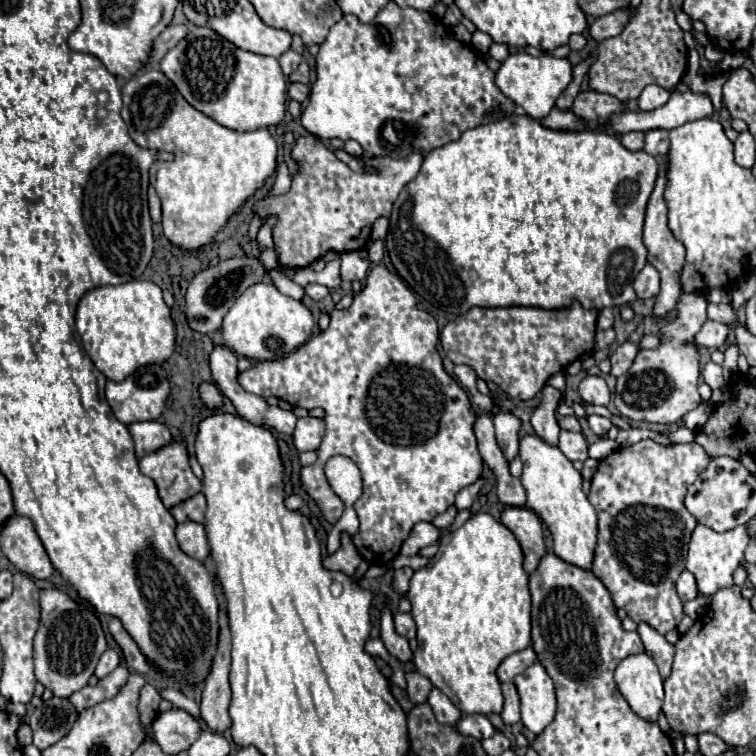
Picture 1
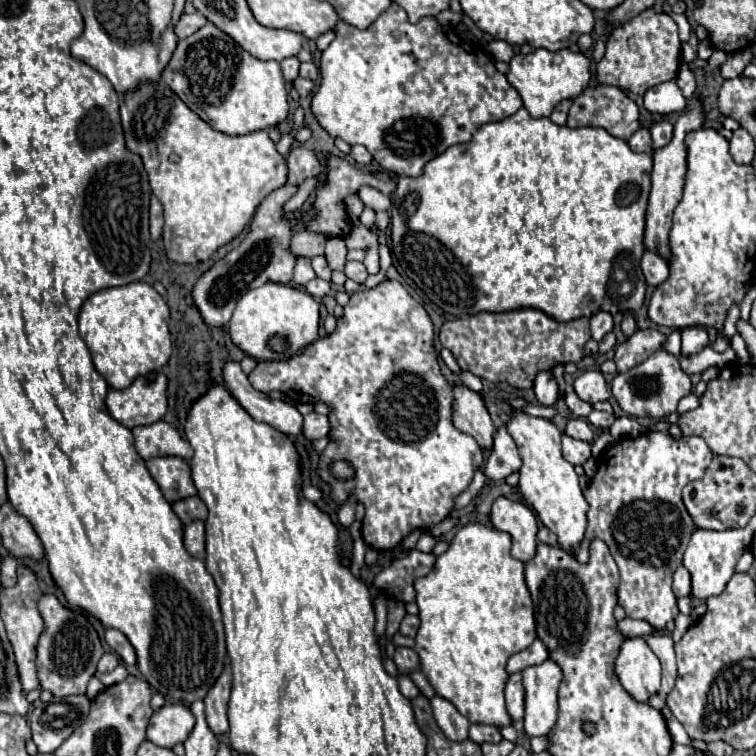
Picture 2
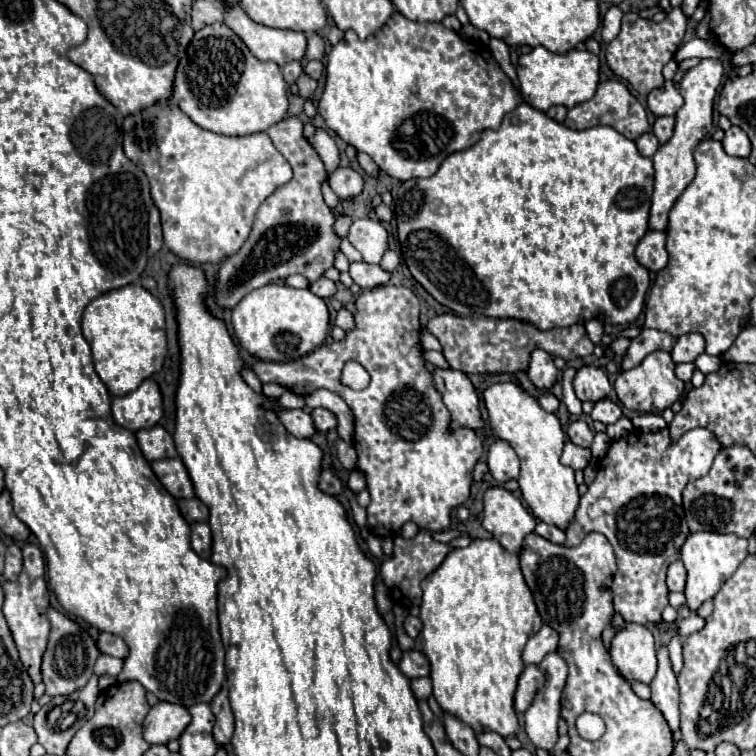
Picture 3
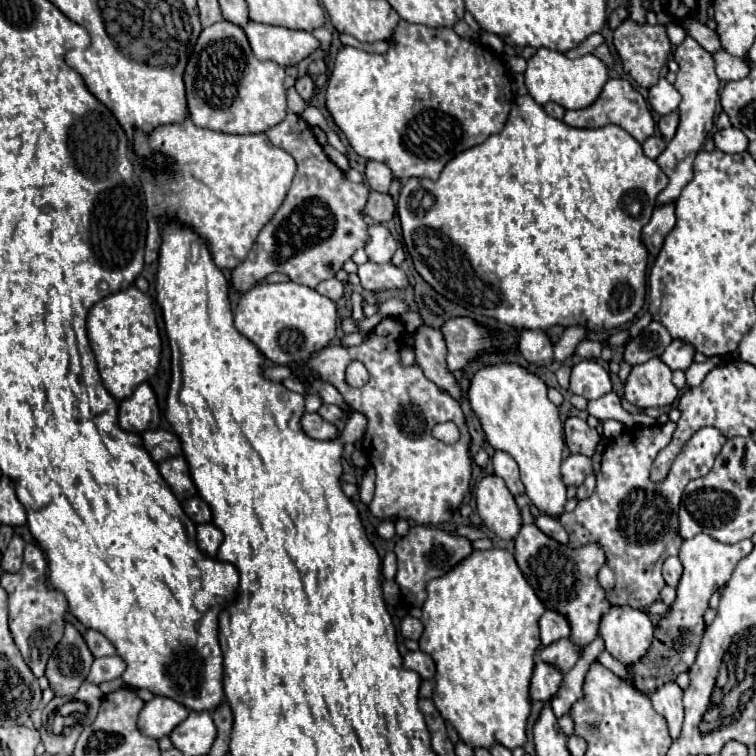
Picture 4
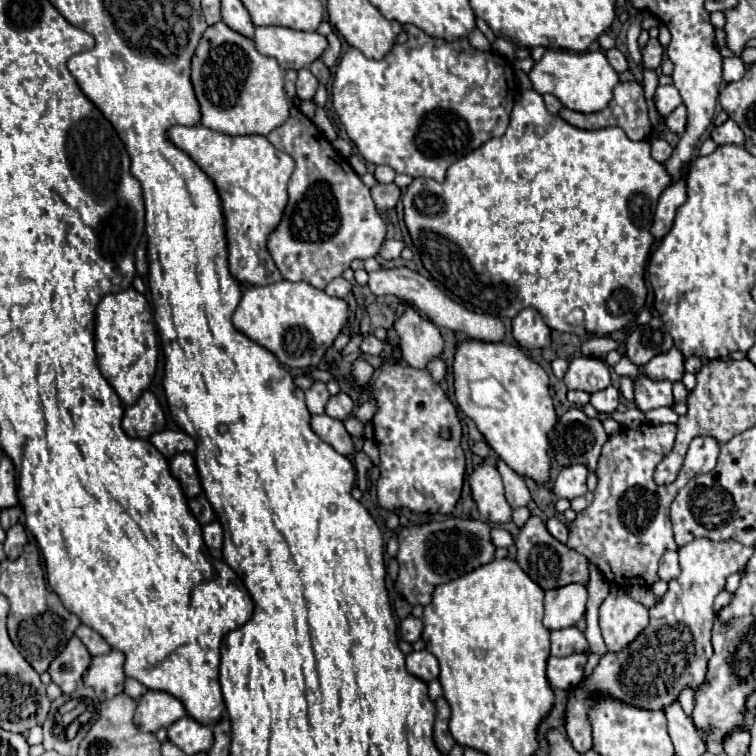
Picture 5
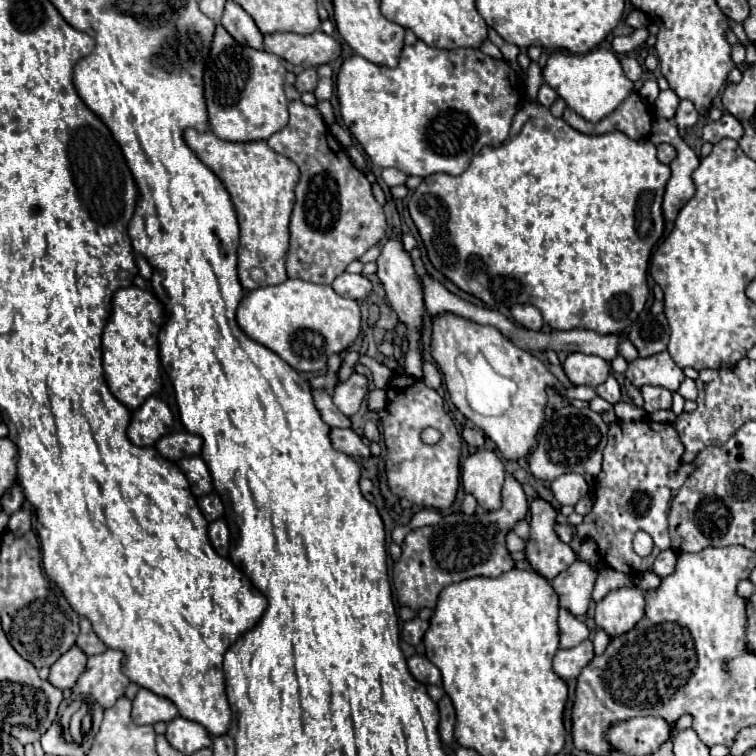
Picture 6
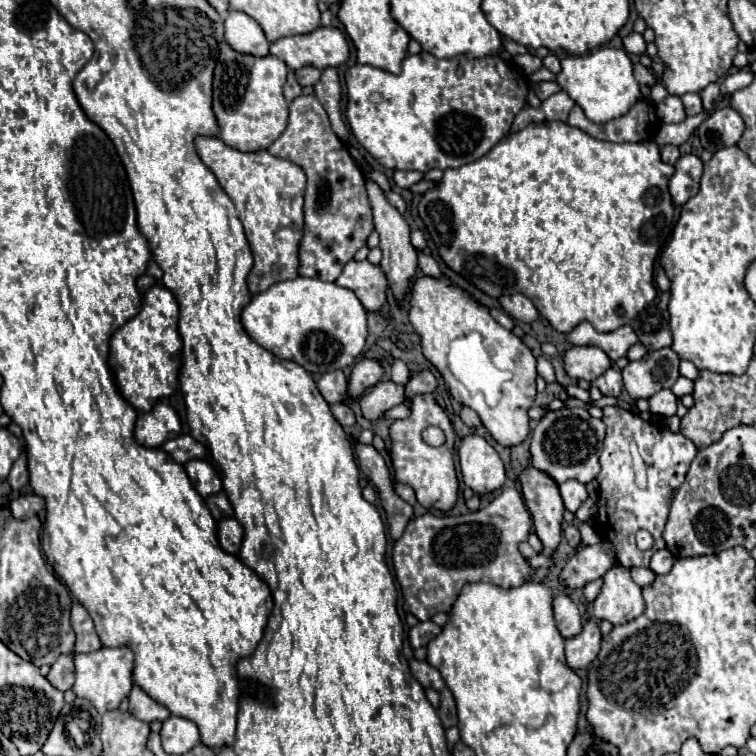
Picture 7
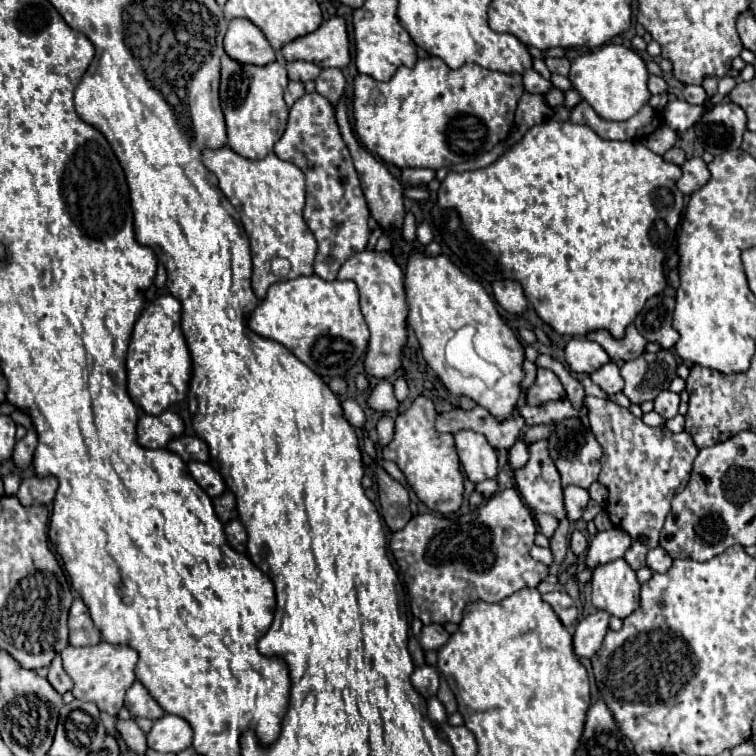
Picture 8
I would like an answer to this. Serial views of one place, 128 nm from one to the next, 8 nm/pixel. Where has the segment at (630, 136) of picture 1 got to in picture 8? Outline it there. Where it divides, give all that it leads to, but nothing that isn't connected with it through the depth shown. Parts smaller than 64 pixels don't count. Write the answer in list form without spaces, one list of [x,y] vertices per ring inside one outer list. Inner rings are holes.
[[[674,146],[674,148],[670,148],[664,156],[662,156],[666,162],[672,162],[672,164],[676,164],[676,166],[682,166],[684,162],[686,162],[686,154],[684,154],[684,150],[682,148],[678,148],[678,146]]]

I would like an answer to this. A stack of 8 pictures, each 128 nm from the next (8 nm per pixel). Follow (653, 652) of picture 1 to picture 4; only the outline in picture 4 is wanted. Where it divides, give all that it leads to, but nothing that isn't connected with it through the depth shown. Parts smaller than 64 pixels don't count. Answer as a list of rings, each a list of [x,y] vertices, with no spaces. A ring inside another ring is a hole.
[[[666,682],[650,694],[650,700],[652,700],[654,710],[666,718],[670,736],[672,736],[672,740],[676,740],[676,736],[680,736],[680,728],[682,728],[682,720],[684,720],[682,688],[676,682]]]

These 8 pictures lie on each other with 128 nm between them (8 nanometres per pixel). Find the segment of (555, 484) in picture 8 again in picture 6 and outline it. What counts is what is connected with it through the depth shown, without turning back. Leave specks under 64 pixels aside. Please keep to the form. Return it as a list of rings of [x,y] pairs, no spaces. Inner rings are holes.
[[[536,498],[530,504],[530,538],[524,554],[532,570],[546,580],[552,580],[576,560],[576,552],[556,536],[554,524],[556,510],[542,498]]]

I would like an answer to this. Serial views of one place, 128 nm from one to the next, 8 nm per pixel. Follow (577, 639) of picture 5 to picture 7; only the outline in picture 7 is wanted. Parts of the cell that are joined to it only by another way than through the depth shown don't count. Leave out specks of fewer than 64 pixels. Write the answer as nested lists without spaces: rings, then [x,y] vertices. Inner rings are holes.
[[[558,594],[554,598],[554,618],[556,618],[558,630],[564,638],[574,638],[580,634],[580,630],[582,630],[580,612],[566,594]]]

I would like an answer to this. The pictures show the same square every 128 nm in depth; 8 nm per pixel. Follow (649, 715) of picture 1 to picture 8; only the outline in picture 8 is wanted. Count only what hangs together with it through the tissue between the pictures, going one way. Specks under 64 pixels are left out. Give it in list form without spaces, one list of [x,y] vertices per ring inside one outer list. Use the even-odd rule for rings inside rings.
[[[614,560],[592,572],[592,604],[616,618],[630,616],[640,608],[640,584],[636,572],[624,562]]]

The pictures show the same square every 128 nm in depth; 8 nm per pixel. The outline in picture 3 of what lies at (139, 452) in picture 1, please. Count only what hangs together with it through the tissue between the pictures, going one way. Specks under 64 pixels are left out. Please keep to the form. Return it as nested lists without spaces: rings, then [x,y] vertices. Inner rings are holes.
[[[154,426],[150,430],[136,432],[136,440],[148,462],[158,460],[158,458],[176,458],[178,456],[172,436],[162,426]]]

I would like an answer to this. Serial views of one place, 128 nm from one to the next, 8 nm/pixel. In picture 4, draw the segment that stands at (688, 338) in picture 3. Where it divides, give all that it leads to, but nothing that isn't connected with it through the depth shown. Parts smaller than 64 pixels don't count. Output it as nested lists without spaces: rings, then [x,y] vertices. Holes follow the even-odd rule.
[[[672,340],[672,344],[664,350],[662,360],[672,368],[672,370],[688,370],[688,366],[694,362],[694,346],[682,340]]]

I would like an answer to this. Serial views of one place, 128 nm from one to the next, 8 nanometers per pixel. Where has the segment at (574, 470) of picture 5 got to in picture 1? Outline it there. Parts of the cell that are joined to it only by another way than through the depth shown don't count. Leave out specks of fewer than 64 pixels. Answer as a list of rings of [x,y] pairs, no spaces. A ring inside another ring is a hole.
[[[560,430],[560,442],[558,448],[562,450],[562,454],[568,460],[588,460],[588,444],[584,440],[584,436],[580,432],[568,432],[568,430]]]

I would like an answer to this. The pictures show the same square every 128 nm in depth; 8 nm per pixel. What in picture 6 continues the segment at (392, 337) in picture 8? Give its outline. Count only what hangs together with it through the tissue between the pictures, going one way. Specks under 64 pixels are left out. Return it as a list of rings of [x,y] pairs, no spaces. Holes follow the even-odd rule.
[[[344,272],[332,282],[332,288],[340,296],[360,300],[360,298],[368,298],[368,294],[370,294],[370,280],[366,276],[362,276],[362,274],[348,274],[348,272]],[[352,374],[344,384],[338,384],[332,392],[332,400],[336,404],[336,408],[346,414],[352,416],[358,412],[364,396],[368,394],[368,380],[360,374]]]

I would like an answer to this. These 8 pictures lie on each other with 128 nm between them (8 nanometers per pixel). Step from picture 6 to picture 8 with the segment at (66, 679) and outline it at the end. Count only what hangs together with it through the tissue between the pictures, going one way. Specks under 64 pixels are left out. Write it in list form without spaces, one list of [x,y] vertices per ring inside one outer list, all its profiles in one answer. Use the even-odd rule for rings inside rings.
[[[56,656],[54,660],[52,660],[52,664],[50,664],[50,672],[48,672],[48,682],[54,686],[54,690],[58,692],[58,694],[64,694],[64,692],[68,692],[74,684],[72,684],[72,678],[64,672],[64,668],[62,668],[62,658],[60,656]]]

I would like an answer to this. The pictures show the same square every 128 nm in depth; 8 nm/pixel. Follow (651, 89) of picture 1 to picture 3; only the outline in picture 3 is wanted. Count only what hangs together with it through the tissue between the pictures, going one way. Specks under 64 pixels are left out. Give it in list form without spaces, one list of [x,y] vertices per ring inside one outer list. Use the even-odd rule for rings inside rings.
[[[670,80],[664,82],[662,88],[654,88],[648,98],[646,98],[646,104],[648,104],[648,110],[654,114],[654,116],[674,116],[682,104],[684,104],[684,98],[682,94],[674,88],[674,84]]]

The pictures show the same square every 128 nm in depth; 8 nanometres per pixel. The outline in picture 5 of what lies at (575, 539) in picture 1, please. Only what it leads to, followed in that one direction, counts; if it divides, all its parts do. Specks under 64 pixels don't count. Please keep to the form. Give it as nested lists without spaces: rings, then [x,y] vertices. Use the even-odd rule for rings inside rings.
[[[470,340],[456,350],[454,388],[460,410],[476,422],[488,446],[520,476],[530,478],[536,484],[546,484],[550,480],[550,468],[552,468],[552,458],[548,452],[550,450],[548,434],[554,428],[558,416],[550,398],[550,384],[544,368],[538,366],[534,360],[526,358],[518,346],[508,346],[502,342],[492,344],[492,342]]]

